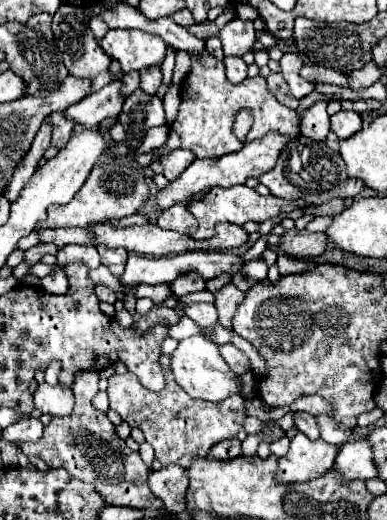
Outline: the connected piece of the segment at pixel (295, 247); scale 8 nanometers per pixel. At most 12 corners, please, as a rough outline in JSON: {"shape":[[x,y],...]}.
{"shape":[[294,228],[280,252],[308,260],[328,248],[324,234]]}

